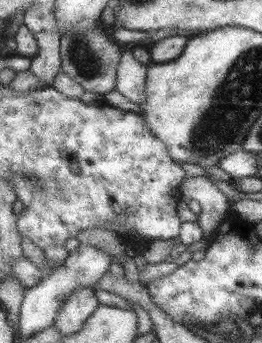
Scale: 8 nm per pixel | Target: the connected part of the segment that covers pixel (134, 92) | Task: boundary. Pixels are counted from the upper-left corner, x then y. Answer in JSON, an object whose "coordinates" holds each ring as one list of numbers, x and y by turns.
{"coordinates":[[123,51,117,65,115,90,136,105,145,102,145,77,147,64,142,64,132,56,132,51]]}

